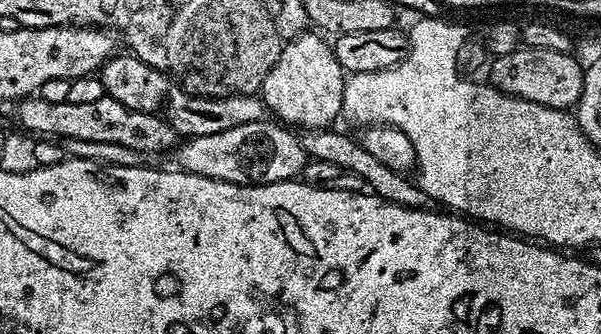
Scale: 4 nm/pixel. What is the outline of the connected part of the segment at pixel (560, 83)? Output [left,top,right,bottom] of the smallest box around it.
[489,48,585,111]

